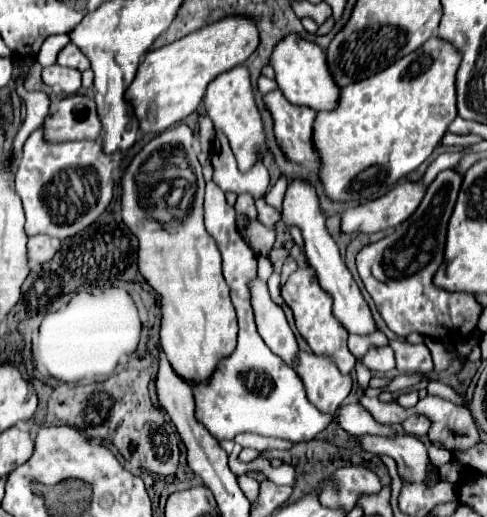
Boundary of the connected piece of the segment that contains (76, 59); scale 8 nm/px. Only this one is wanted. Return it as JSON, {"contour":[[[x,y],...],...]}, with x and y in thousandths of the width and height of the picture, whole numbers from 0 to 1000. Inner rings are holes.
{"contour":[[[140,83],[140,87],[119,103],[115,122],[127,126],[127,130],[152,130],[152,133],[160,133],[160,137],[172,137],[172,133],[185,130],[185,126],[181,126],[181,114],[177,114],[177,110],[164,103],[164,95],[156,95],[156,87],[148,87],[148,83]]]}

